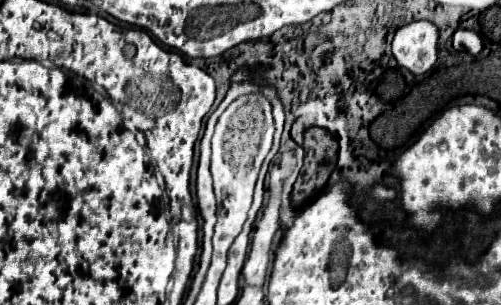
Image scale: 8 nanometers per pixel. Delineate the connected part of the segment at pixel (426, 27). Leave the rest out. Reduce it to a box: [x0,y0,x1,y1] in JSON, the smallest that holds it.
[392,20,438,76]

